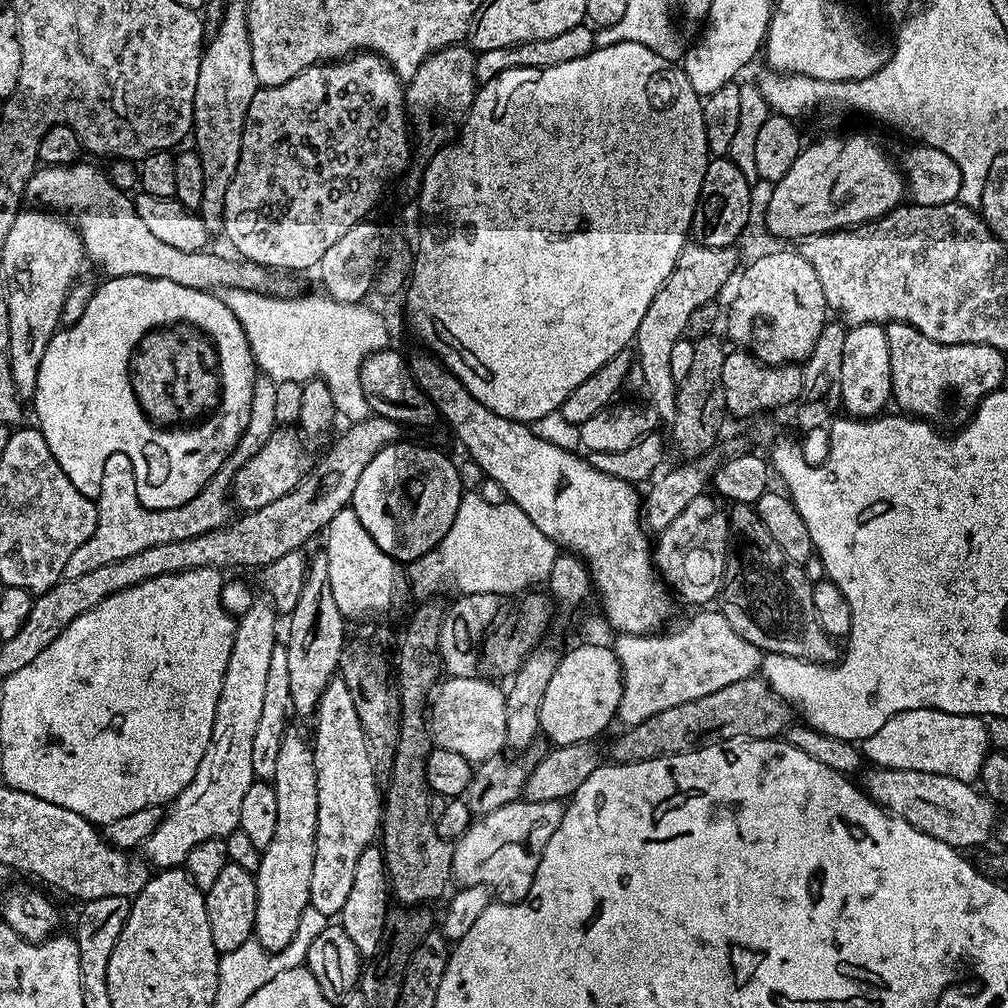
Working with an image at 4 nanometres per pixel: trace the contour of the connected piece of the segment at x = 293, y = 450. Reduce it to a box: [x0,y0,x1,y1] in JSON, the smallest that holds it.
[230,427,306,512]

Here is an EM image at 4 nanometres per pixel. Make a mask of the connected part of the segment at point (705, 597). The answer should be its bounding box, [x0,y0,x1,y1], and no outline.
[654,495,730,606]

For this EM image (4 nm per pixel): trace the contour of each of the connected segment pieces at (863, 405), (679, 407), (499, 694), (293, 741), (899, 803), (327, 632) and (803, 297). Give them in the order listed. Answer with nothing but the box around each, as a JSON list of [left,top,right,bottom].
[[842,324,892,418],[676,335,727,458],[430,675,506,762],[254,726,318,952],[862,766,997,850],[286,555,346,717],[726,250,830,365]]

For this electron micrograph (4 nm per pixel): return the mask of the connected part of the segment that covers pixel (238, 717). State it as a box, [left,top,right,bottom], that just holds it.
[142,599,278,869]

